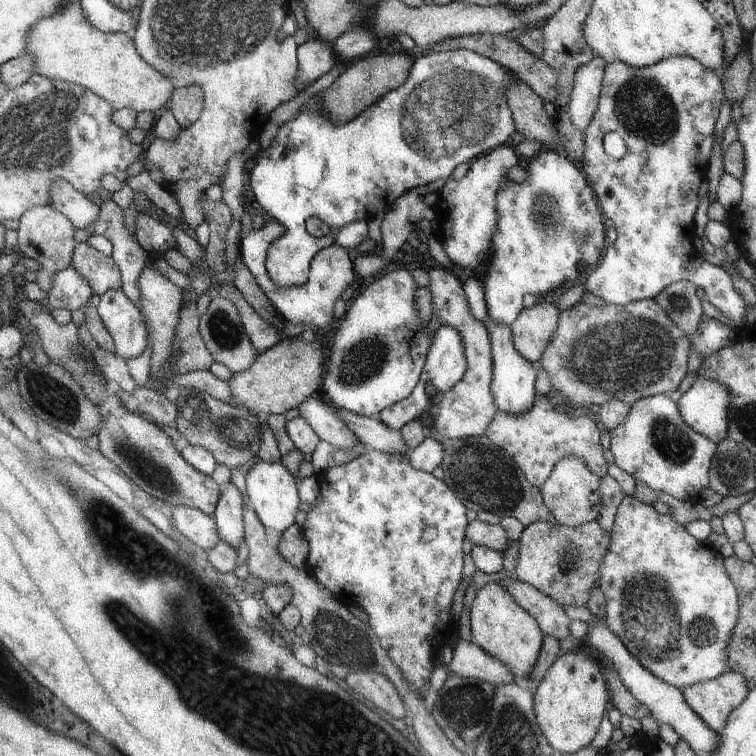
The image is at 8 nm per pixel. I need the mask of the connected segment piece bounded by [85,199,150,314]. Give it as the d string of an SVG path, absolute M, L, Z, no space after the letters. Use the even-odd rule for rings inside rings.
M112 199L104 200L104 202L100 204L100 216L98 216L98 220L96 220L96 222L91 222L90 226L86 226L85 238L92 235L102 235L110 240L113 246L111 257L121 269L121 289L124 291L124 294L128 296L128 300L130 300L130 302L132 302L132 304L144 314L142 308L140 308L140 300L142 300L142 296L140 296L140 290L138 290L138 288L140 288L140 286L138 286L138 279L140 278L140 273L148 263L150 254L140 246L136 238L134 238L134 234L132 234L129 228L124 225L124 213L124 210L122 210L122 208L120 208L120 206L118 206L118 204Z

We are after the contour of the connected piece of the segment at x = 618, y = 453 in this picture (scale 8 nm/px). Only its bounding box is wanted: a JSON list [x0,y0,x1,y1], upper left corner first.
[610,394,716,502]

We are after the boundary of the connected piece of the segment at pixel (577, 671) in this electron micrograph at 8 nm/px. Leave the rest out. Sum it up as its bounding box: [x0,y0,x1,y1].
[534,651,611,754]

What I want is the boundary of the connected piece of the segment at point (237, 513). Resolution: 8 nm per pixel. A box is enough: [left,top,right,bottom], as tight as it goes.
[212,481,245,549]

